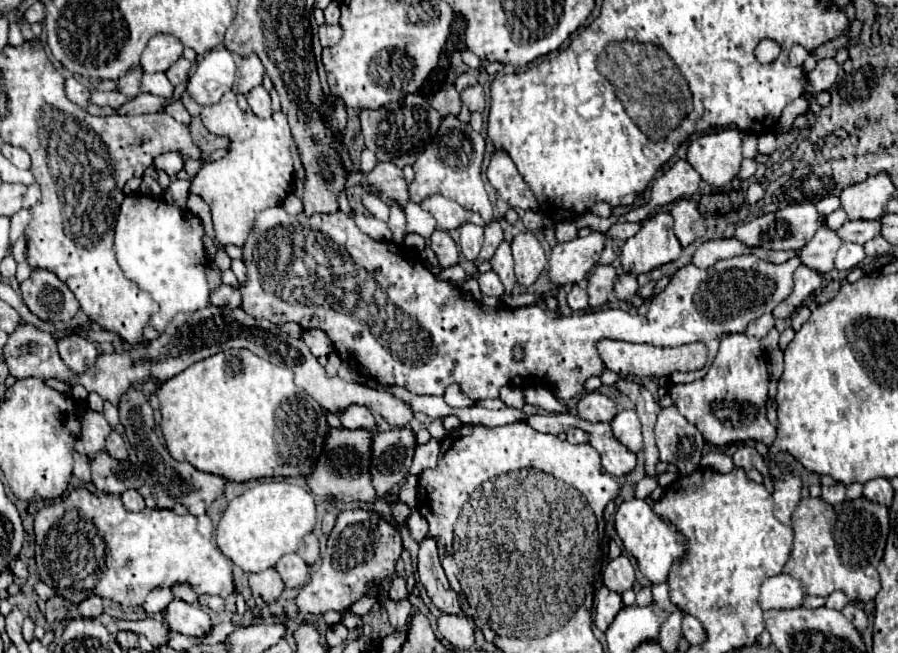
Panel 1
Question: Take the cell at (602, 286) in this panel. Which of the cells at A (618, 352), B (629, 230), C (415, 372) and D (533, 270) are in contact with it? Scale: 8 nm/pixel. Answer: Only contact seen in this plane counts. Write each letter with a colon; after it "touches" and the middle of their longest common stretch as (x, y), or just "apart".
A: apart
B: apart
C: touches (597, 309)
D: apart

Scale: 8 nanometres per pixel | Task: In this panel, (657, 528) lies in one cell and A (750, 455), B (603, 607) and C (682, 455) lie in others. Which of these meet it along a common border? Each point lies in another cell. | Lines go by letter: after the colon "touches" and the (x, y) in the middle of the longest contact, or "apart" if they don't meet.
A: apart
B: apart
C: apart

